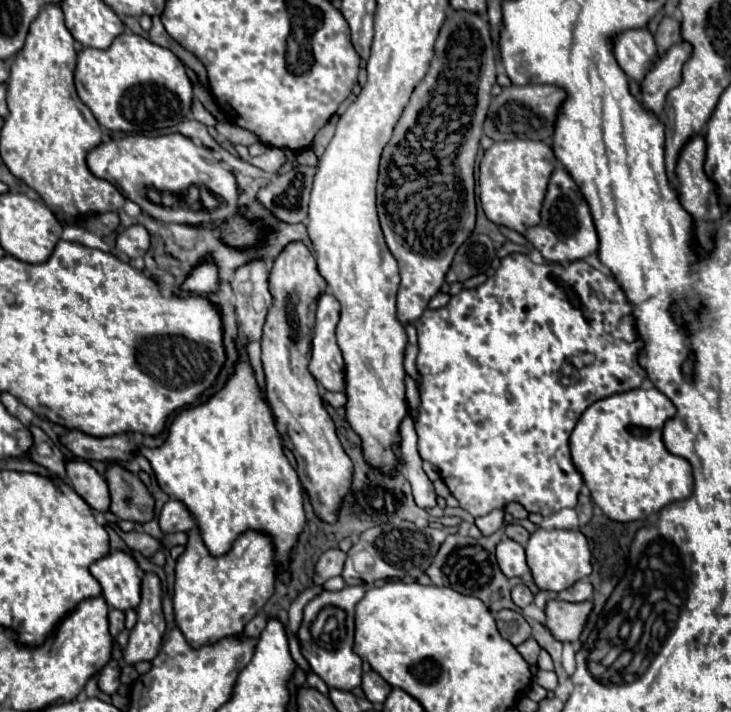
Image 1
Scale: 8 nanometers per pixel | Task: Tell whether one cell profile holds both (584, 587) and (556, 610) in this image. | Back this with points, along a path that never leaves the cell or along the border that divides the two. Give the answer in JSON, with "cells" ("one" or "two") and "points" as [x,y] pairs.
{"cells":"two","points":[[559,599],[564,600],[565,602],[574,603],[584,602],[585,600],[592,599]]}

